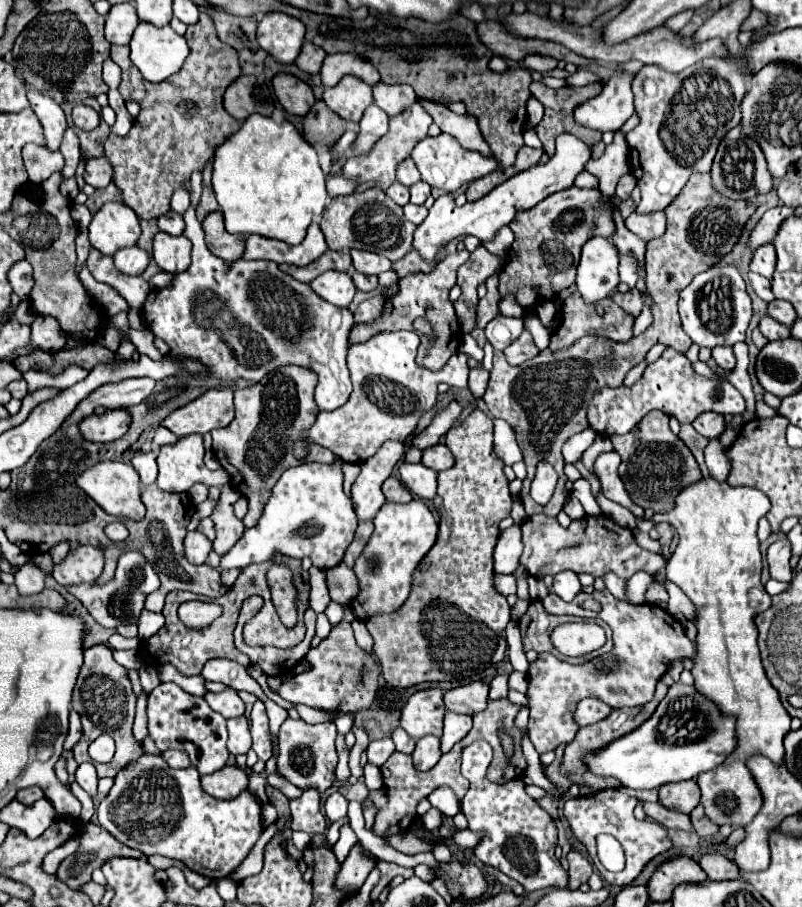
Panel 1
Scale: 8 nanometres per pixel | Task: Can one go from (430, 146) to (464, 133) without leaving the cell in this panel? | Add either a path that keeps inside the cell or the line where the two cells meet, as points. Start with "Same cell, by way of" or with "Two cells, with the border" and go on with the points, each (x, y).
Two cells, with the border (442, 132), (454, 137), (463, 149), (476, 151), (486, 158), (494, 158)

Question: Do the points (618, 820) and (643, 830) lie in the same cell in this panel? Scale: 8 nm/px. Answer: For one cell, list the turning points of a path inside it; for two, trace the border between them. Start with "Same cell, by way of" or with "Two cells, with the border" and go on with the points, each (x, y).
Same cell, by way of (631, 829)

